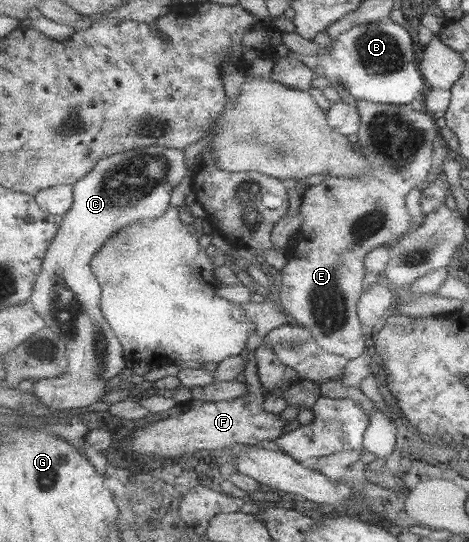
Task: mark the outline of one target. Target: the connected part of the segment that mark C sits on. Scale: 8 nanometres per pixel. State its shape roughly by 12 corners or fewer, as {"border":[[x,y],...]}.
{"border":[[184,150],[99,160],[74,185],[30,298],[69,371],[33,388],[85,412],[126,368],[101,308],[96,252],[164,216]]}

